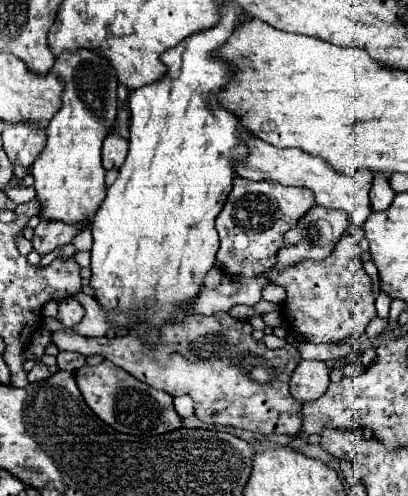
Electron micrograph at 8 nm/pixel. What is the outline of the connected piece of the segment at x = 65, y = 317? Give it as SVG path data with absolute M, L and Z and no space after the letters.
M65 298L65 300L59 302L59 314L57 314L57 318L61 320L63 326L77 324L81 320L81 316L83 316L83 306L81 306L79 300Z

